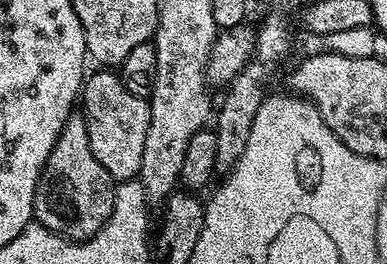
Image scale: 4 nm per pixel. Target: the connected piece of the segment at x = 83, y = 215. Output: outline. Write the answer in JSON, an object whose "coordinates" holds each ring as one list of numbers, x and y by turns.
{"coordinates":[[83,115,69,116,62,134,58,134,58,142,50,150,50,158,46,158,42,174,38,178,38,186,34,194,35,223,46,226,67,240,89,240,110,218,117,181,94,158,94,150,90,150,90,134,86,134,86,122]]}

